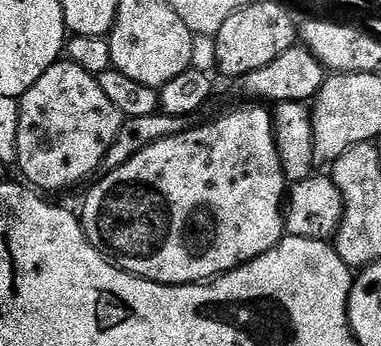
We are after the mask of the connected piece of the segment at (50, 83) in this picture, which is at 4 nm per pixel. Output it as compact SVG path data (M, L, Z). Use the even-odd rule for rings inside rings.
M70 61L55 63L43 74L41 81L37 81L37 85L33 85L33 89L26 91L19 100L17 167L23 170L22 178L32 188L43 193L77 186L82 179L89 178L95 170L98 172L102 168L103 158L109 153L113 141L117 141L117 133L123 127L124 118L117 105L105 97L105 89L101 89L96 76L85 73L81 65L73 65Z

